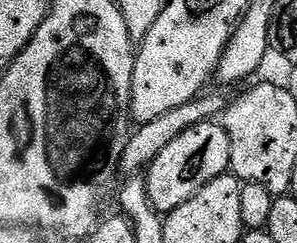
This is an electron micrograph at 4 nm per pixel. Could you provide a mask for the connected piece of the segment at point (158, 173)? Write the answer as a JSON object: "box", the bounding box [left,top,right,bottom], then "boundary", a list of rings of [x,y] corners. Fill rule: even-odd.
{"box":[144,119,230,214],"boundary":[[[211,119],[196,127],[188,127],[184,135],[172,139],[160,155],[145,170],[144,176],[148,187],[148,199],[152,199],[152,207],[160,214],[171,213],[180,203],[188,203],[200,187],[216,179],[230,167],[230,144],[225,127],[217,120]]]}

